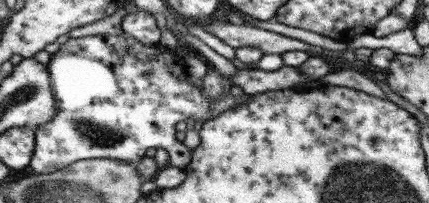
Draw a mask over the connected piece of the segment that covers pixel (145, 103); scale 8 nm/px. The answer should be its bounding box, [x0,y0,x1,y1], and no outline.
[27,32,309,175]

